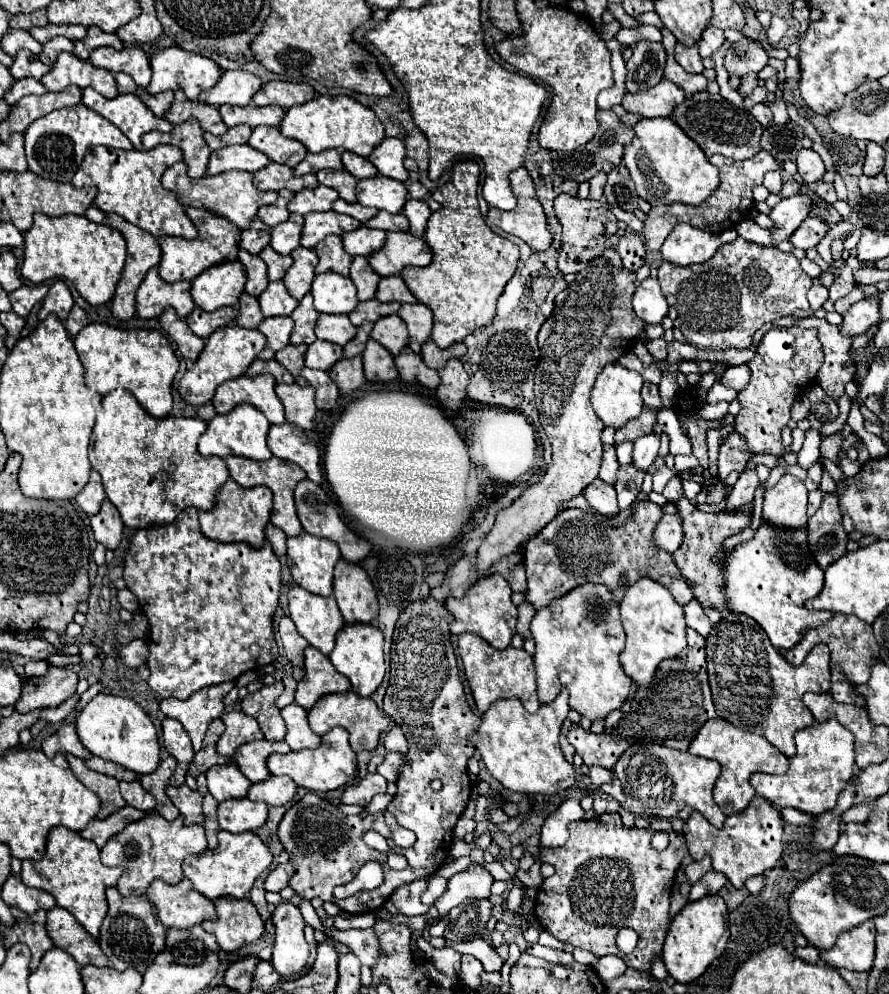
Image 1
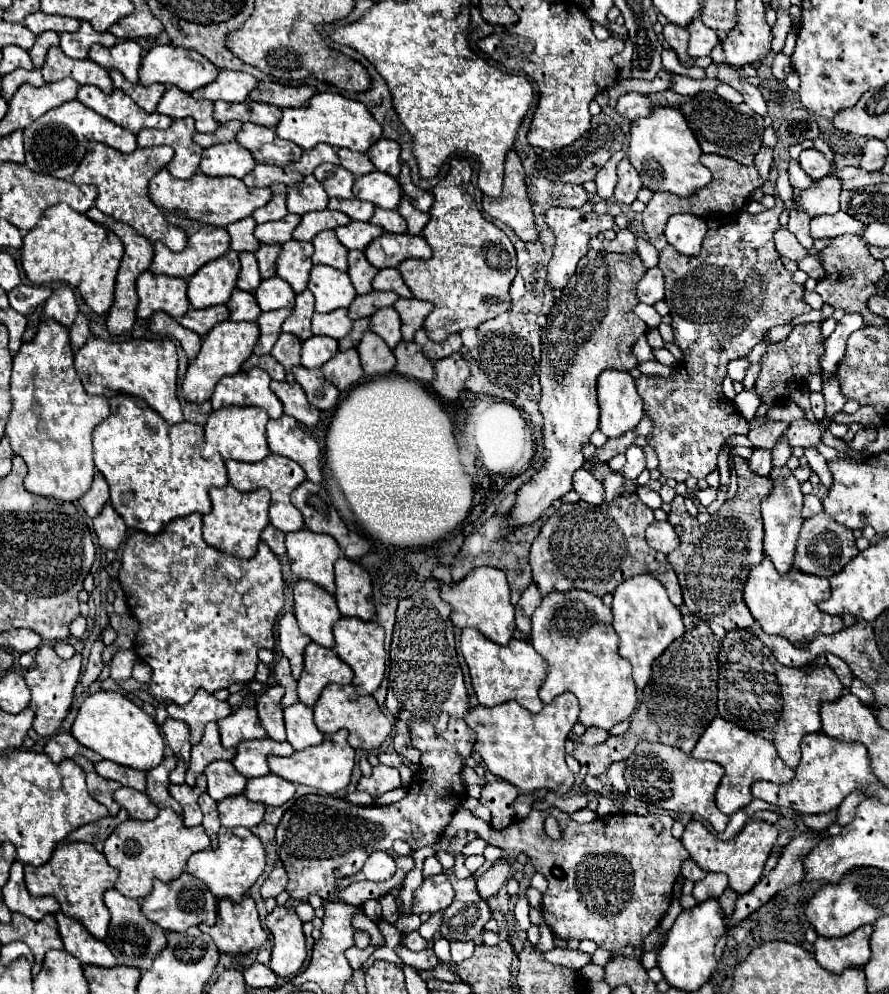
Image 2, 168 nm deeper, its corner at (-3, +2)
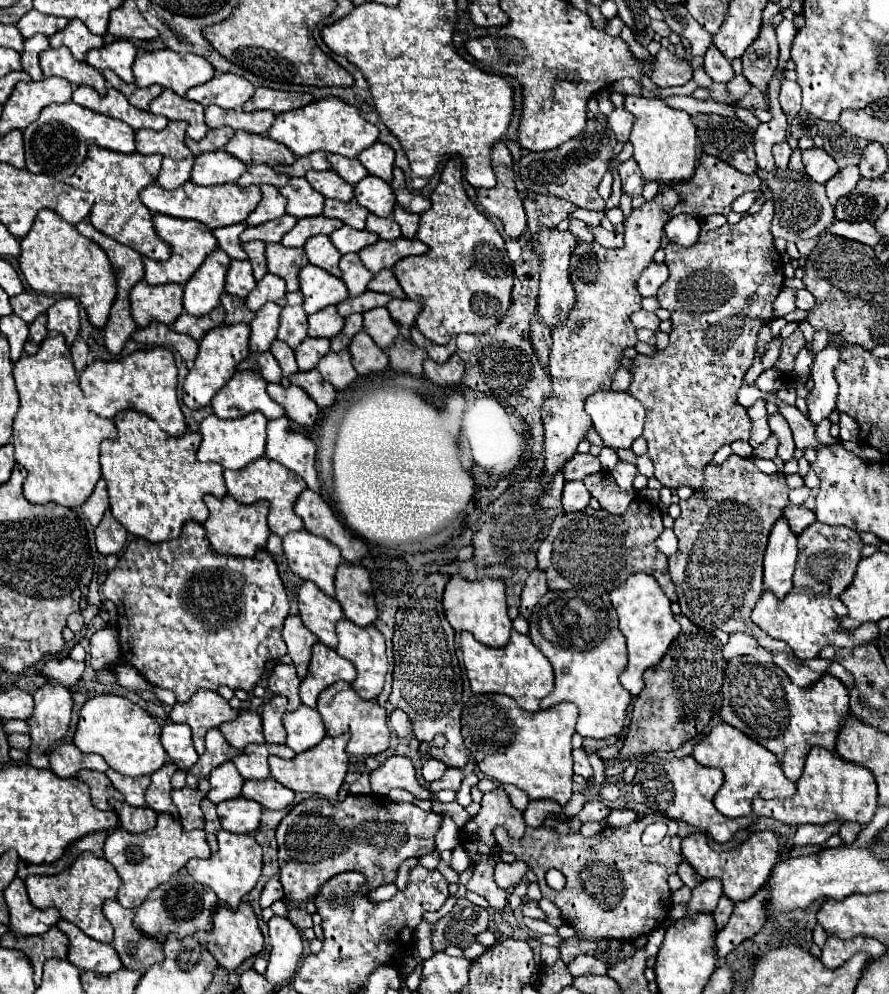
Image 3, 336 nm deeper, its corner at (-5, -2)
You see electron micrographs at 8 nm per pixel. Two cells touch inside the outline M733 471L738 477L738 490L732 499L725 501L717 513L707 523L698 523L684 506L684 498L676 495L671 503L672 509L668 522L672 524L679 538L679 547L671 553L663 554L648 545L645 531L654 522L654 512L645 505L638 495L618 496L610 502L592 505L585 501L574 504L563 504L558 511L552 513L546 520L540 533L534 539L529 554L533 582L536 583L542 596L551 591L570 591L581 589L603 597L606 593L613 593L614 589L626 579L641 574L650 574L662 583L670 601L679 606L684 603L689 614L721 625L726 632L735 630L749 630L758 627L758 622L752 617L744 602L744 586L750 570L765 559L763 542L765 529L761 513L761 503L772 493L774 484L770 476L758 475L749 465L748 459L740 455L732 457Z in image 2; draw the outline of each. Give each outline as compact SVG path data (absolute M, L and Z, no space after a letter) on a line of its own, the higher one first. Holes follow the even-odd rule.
M734 455L732 463L738 477L738 490L707 523L698 523L697 517L686 511L682 496L674 497L668 522L676 530L679 547L666 554L668 563L678 577L683 603L689 609L689 614L706 622L718 623L726 632L758 627L758 622L744 602L743 594L750 570L765 559L761 503L774 490L770 476L752 471L748 459Z
M636 494L618 496L610 502L604 501L600 505L592 505L580 500L574 504L563 504L558 511L550 515L532 542L529 554L533 582L536 583L542 596L549 595L551 591L563 592L575 588L602 598L606 593L613 593L620 583L630 577L650 574L662 583L674 605L683 604L678 577L673 571L672 565L668 563L666 554L652 549L645 538L645 531L655 520L654 512L638 497Z

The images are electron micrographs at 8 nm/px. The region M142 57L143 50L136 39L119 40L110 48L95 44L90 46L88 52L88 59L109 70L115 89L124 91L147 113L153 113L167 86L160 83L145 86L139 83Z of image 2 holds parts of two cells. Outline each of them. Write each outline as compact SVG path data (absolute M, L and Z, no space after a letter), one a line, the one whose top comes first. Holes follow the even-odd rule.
M135 40L117 41L113 47L100 44L90 46L88 59L107 70L118 70L129 83L139 83L139 69L143 50Z
M109 70L109 75L112 78L115 89L124 91L124 93L131 97L134 103L142 107L147 113L156 112L158 102L160 102L162 95L164 95L167 86L160 83L154 83L149 86L141 85L140 83L129 83L118 70Z

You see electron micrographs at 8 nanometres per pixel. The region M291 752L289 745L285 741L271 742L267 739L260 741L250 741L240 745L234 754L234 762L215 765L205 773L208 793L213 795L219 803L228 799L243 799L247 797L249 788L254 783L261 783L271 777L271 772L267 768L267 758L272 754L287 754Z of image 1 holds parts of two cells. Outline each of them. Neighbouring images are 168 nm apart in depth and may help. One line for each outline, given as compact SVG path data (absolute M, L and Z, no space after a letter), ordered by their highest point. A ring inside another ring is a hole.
M267 739L250 741L240 745L234 754L234 763L241 773L251 781L251 784L261 783L271 777L267 768L267 758L272 754L287 754L291 752L285 741L271 742Z
M236 763L215 765L205 773L208 793L219 803L247 797L251 781L241 773Z

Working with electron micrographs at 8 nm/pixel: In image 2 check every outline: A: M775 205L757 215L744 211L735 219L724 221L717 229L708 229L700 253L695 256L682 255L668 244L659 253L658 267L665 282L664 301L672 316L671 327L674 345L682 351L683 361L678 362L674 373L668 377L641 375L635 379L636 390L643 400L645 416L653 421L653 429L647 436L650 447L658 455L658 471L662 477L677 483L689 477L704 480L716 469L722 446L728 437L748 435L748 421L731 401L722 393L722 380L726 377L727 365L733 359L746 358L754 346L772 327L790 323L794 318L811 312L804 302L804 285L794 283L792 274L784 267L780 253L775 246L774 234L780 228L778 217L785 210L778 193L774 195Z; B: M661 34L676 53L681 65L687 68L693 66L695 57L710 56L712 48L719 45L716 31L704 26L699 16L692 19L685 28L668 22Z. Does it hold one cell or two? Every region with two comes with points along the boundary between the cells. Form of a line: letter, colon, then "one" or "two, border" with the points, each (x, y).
A: one
B: two, border (685, 27), (688, 34), (686, 52), (693, 58)

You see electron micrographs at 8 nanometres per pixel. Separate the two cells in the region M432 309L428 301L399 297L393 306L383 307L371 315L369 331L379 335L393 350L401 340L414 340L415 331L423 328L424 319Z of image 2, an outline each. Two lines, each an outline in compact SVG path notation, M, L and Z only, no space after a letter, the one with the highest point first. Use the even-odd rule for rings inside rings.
M399 297L393 306L402 322L401 335L403 340L413 341L415 331L423 328L425 317L432 311L432 303L416 298Z
M394 306L383 307L374 312L370 317L369 331L379 335L390 350L396 347L396 344L403 340L401 335L402 322L397 315Z

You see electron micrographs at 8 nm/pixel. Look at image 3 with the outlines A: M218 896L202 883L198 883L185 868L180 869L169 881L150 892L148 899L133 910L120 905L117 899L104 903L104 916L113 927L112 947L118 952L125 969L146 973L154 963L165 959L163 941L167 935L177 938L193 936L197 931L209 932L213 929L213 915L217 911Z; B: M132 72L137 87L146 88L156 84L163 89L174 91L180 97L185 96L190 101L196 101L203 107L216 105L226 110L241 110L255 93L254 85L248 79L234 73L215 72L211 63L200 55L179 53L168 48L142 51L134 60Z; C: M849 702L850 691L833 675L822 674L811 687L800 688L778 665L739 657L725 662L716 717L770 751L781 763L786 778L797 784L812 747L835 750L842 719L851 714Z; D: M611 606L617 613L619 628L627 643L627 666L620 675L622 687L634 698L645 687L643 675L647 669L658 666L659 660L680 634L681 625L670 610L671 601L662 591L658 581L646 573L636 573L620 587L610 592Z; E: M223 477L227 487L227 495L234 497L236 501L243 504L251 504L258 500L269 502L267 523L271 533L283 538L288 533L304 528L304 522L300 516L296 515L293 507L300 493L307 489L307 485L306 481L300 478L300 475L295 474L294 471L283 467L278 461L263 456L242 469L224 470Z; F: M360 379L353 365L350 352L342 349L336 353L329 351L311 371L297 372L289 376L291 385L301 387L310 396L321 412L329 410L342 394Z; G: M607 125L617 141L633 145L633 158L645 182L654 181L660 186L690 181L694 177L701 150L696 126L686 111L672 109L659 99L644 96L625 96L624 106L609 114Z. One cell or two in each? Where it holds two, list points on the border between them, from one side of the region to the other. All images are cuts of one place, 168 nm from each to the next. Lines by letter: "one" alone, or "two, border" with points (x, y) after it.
A: two, border (135, 910), (132, 919), (133, 924), (143, 933), (153, 936), (162, 942)
B: two, border (215, 72), (211, 79), (192, 86), (185, 93), (185, 96)
C: one
D: one
E: one
F: two, border (317, 367), (321, 376), (339, 393)
G: two, border (624, 105), (634, 117), (628, 136), (629, 141)

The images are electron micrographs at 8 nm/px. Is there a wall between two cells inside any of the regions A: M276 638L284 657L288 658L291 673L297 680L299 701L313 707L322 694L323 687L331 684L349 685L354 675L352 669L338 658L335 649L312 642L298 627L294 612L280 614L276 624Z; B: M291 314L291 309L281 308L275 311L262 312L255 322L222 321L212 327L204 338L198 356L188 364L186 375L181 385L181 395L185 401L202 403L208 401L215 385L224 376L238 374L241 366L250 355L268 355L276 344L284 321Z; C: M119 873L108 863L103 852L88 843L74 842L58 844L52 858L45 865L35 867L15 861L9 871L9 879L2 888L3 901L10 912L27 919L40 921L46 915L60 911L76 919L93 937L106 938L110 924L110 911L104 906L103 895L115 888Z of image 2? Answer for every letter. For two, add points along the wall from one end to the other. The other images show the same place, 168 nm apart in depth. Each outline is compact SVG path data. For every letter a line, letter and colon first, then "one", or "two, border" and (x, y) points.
A: two, border (311, 642), (304, 648), (302, 655), (303, 668), (296, 679)
B: two, border (256, 322), (259, 334), (252, 350), (253, 353)
C: two, border (24, 864), (22, 876), (27, 890), (33, 896), (51, 896), (58, 903), (60, 910)

